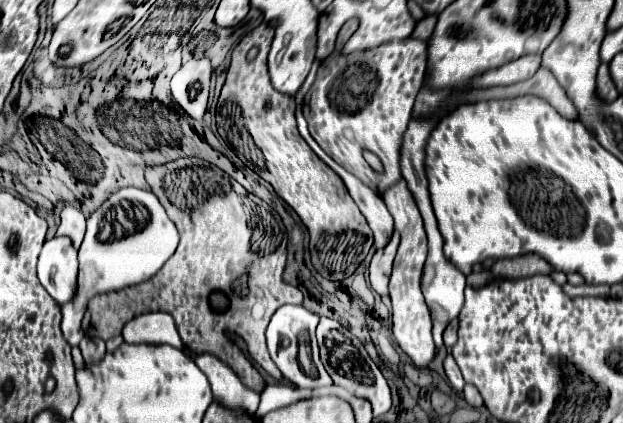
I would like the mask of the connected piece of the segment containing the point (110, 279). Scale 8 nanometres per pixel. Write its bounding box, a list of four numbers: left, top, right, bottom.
[62,187,178,345]

